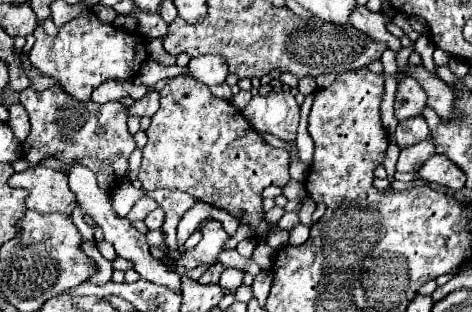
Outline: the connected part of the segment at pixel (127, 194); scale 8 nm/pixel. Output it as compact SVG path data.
M122 182L118 188L112 190L110 196L112 196L112 208L114 208L122 218L126 218L126 214L128 214L130 208L134 206L134 202L144 196L144 190L142 190L142 188L134 188L130 182Z

